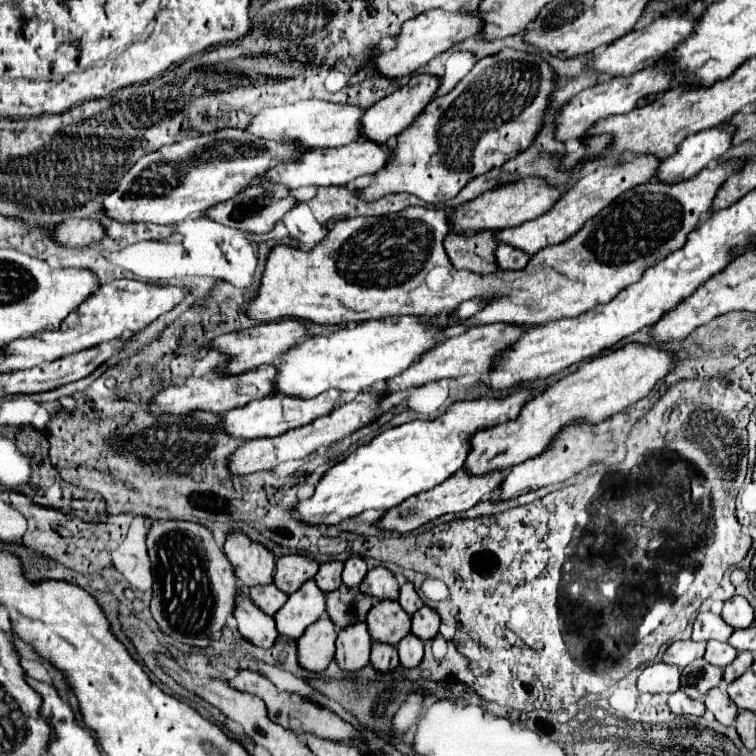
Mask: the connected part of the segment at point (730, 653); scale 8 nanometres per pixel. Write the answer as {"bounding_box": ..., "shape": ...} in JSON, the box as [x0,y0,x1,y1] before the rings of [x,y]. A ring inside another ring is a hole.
{"bounding_box":[705,641,737,667],"shape":[[[719,641],[707,643],[707,651],[705,651],[707,663],[717,667],[727,667],[735,657],[737,657],[737,651],[729,643],[719,643]]]}

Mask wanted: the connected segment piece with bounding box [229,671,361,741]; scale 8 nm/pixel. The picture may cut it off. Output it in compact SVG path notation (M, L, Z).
M239 671L235 679L229 681L237 691L243 691L243 693L249 693L249 695L255 695L255 697L261 697L263 703L267 705L267 713L271 717L271 721L283 725L285 729L301 735L301 733L315 733L319 737L325 737L325 739L333 739L333 741L349 741L349 739L355 739L355 737L361 737L361 733L347 721L343 721L341 717L337 717L331 709L327 707L321 707L313 701L307 701L307 699L301 699L299 695L293 695L293 693L285 693L285 691L279 691L265 675L261 673L253 673L253 671Z

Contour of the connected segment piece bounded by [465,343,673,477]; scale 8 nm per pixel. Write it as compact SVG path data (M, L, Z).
M629 343L623 349L599 355L579 365L575 373L549 385L543 393L535 395L513 421L499 423L491 429L479 429L471 437L471 449L467 453L465 471L469 475L487 475L491 471L507 471L527 459L535 459L547 451L563 427L573 423L597 425L619 411L625 411L635 401L643 399L653 385L673 369L673 355Z

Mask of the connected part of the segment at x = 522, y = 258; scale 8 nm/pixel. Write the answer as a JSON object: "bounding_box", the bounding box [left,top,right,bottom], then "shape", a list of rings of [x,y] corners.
{"bounding_box":[495,245,529,271],"shape":[[[499,245],[497,251],[495,251],[495,257],[497,257],[497,265],[501,271],[521,271],[525,269],[527,261],[529,261],[529,255],[515,249],[515,247],[509,247],[509,245]]]}

